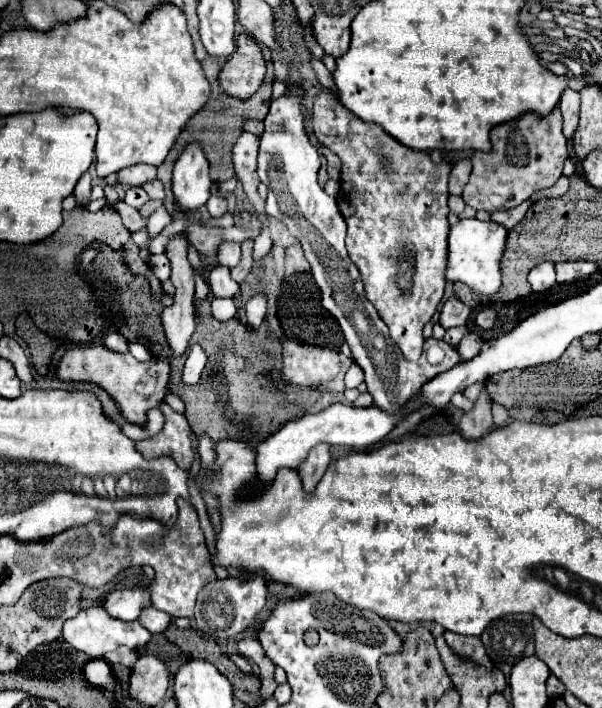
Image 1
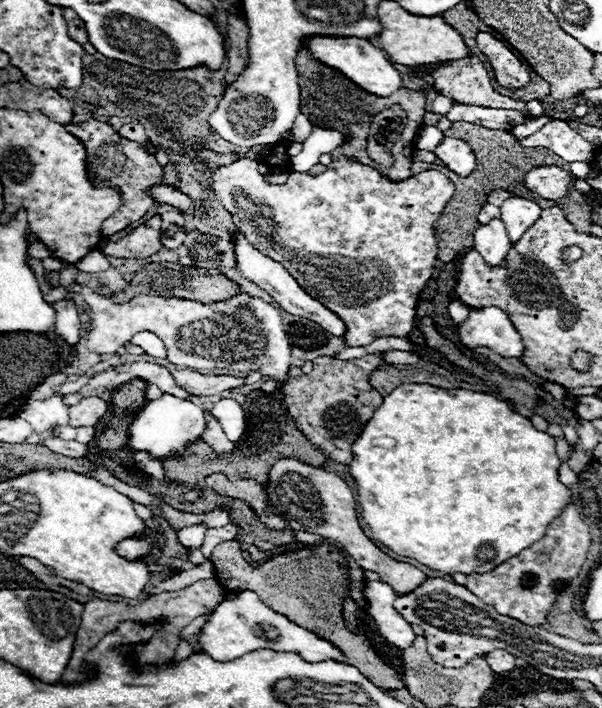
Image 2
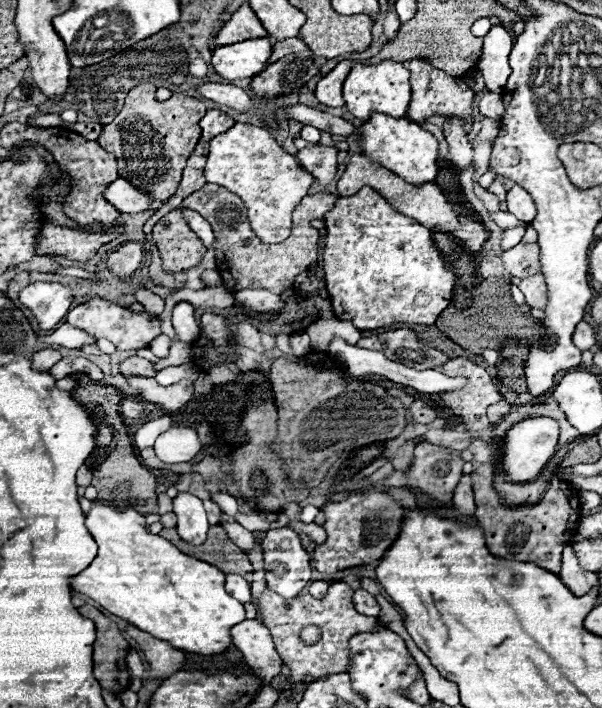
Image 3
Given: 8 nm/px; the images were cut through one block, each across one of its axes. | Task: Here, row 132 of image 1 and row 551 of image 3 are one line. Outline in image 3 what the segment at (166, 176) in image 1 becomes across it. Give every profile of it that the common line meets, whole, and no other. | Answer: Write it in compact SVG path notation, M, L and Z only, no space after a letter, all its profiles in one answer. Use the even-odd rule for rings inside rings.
M210 526L212 532L208 532L208 538L202 546L190 546L184 540L180 540L180 536L176 534L176 528L164 528L160 532L160 536L164 536L166 540L170 540L180 552L200 558L202 562L208 562L216 568L220 568L224 574L248 574L252 572L252 564L250 560L244 556L244 552L240 552L230 538L226 536L222 526Z

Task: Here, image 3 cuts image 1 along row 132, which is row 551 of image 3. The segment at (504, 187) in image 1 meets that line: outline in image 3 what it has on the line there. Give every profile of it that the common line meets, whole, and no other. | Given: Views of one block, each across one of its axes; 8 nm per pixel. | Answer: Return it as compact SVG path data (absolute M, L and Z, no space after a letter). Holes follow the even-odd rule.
M474 438L468 450L474 454L472 458L474 472L470 476L472 476L474 498L476 498L476 522L484 530L490 552L498 558L508 558L508 560L518 560L518 562L536 562L540 568L552 574L560 574L560 560L562 560L564 544L570 542L576 530L578 518L580 518L578 496L576 492L570 490L574 486L554 476L552 486L548 486L544 498L538 504L506 508L504 504L500 504L500 498L496 490L492 488L492 478L494 478L492 458L496 456L496 448Z

